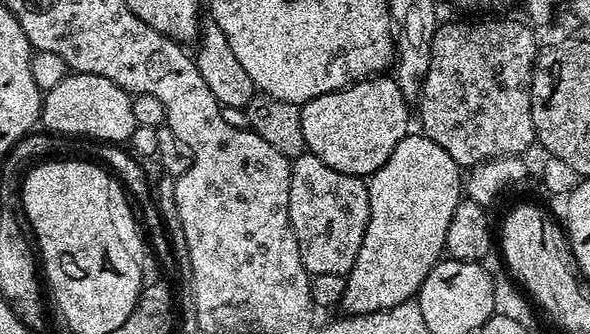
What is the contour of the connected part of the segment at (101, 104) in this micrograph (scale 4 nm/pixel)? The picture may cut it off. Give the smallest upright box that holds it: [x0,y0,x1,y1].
[41,73,138,145]

